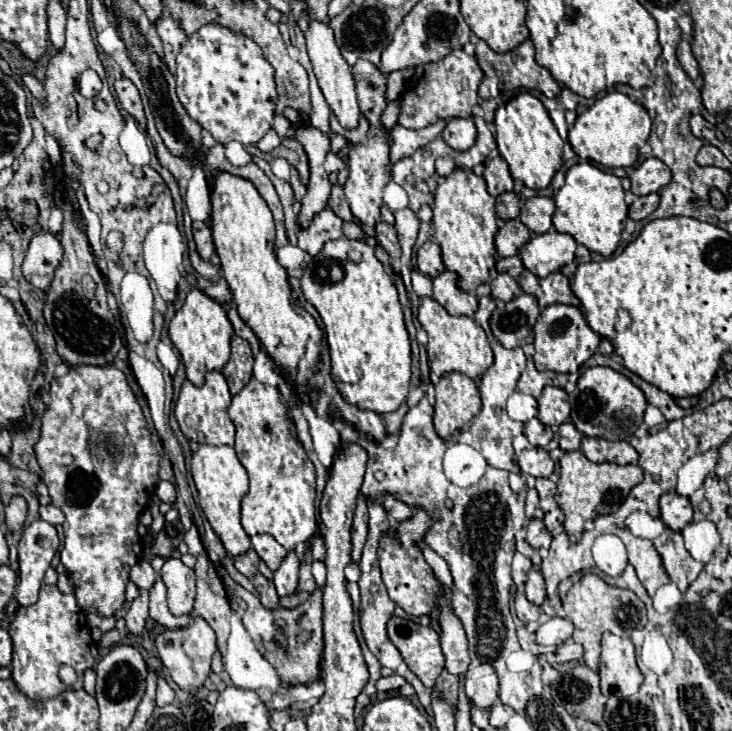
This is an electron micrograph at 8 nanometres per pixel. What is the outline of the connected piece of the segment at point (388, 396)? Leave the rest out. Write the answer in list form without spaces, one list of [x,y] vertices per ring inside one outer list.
[[[348,238],[330,240],[304,268],[300,282],[304,298],[318,310],[324,322],[331,360],[330,374],[342,398],[358,408],[372,410],[376,414],[398,410],[398,406],[406,402],[410,386],[410,340],[404,326],[396,286],[392,284],[384,266],[378,262],[374,248]]]

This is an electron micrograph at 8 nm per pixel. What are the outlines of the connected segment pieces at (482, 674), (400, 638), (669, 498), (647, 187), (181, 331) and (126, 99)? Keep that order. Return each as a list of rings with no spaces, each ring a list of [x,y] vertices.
[[[480,664],[466,672],[466,696],[482,710],[488,710],[498,700],[498,678],[490,664]]]
[[[392,616],[388,622],[388,636],[400,650],[406,666],[420,678],[420,682],[426,688],[434,688],[434,682],[444,668],[438,632],[430,626]]]
[[[664,494],[660,498],[660,518],[670,530],[680,532],[686,524],[692,522],[692,514],[694,512],[688,498],[676,494]]]
[[[648,158],[630,176],[632,192],[636,196],[646,196],[646,194],[652,194],[652,192],[660,192],[660,188],[664,188],[670,182],[670,178],[672,178],[672,174],[662,160]]]
[[[192,290],[186,296],[184,306],[176,312],[176,316],[172,318],[170,326],[168,326],[168,334],[172,344],[178,348],[182,362],[186,366],[186,378],[194,384],[194,386],[202,386],[204,384],[204,376],[210,370],[222,370],[224,364],[230,358],[230,340],[234,336],[234,328],[224,312],[224,308],[208,298],[204,292],[200,290]]]
[[[122,78],[122,80],[116,80],[114,88],[116,88],[116,94],[118,94],[120,106],[124,106],[124,110],[126,110],[140,126],[146,126],[146,116],[144,116],[142,100],[140,100],[140,94],[138,94],[136,86],[134,86],[130,80]]]

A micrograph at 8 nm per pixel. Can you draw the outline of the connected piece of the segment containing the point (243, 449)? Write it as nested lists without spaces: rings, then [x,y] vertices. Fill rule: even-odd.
[[[252,378],[240,394],[232,398],[232,404],[228,408],[228,414],[236,426],[236,444],[234,450],[238,454],[238,460],[248,472],[250,478],[250,490],[242,500],[242,526],[248,536],[254,534],[270,534],[274,536],[286,550],[296,550],[298,546],[306,544],[318,524],[316,524],[316,470],[314,464],[310,462],[304,444],[300,442],[296,434],[294,420],[290,416],[288,406],[282,402],[282,396],[278,388],[264,386],[256,378]]]

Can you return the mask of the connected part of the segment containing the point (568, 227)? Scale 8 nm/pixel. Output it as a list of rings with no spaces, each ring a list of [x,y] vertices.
[[[576,164],[566,172],[566,184],[554,196],[556,212],[552,224],[558,232],[570,234],[578,244],[590,252],[610,256],[620,242],[622,230],[628,220],[628,206],[624,202],[624,190],[620,178],[600,170],[594,164]]]

